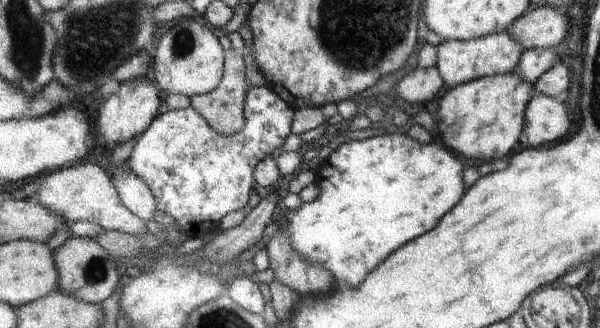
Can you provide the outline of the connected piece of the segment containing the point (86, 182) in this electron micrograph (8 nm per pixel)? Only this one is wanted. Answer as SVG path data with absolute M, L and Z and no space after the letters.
M76 163L72 166L62 167L49 173L40 181L39 202L48 207L56 209L68 223L75 221L91 221L102 225L105 230L118 230L128 235L148 235L146 220L134 215L120 199L120 195L103 167L94 163Z

